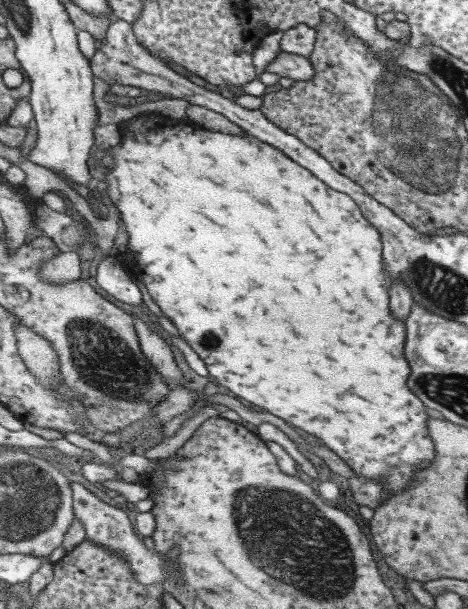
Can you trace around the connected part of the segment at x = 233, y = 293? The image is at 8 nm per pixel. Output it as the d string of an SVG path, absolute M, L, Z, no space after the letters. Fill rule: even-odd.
M156 112L141 115L142 117L140 117L140 119L134 118L132 121L124 123L124 125L121 123L119 128L122 129L122 135L124 135L122 145L118 143L116 147L108 148L110 149L110 154L114 161L116 161L116 165L114 165L114 171L106 175L105 181L108 183L107 195L115 204L115 207L117 207L120 217L122 221L124 221L123 224L126 225L125 230L130 239L130 243L128 243L128 250L130 250L130 252L122 257L124 267L127 267L128 271L131 271L136 277L142 280L151 299L158 305L162 314L173 323L191 349L205 362L210 377L216 379L220 385L230 390L235 397L241 397L255 406L262 407L273 415L282 418L292 427L300 428L302 431L305 431L307 438L318 439L322 445L330 449L333 454L336 454L355 473L353 477L346 477L354 501L359 506L365 505L366 507L370 507L370 509L377 508L382 504L382 501L385 502L390 496L394 496L396 492L403 490L414 472L425 469L429 461L433 458L434 453L433 443L431 442L427 430L428 416L424 415L424 409L422 409L424 405L406 389L408 365L406 365L404 357L402 357L405 321L392 319L392 315L388 313L389 281L384 275L380 275L380 273L382 273L380 234L376 231L376 228L372 227L372 224L369 224L368 221L364 219L364 216L360 213L359 207L352 201L352 198L348 194L340 193L339 190L333 190L331 186L320 181L320 178L317 178L311 170L304 169L303 166L292 161L292 158L289 158L281 149L275 148L273 145L254 137L252 134L246 132L246 134L243 135L232 135L230 133L214 132L202 128L188 119L176 120L180 125L172 125L172 118L162 119Z

